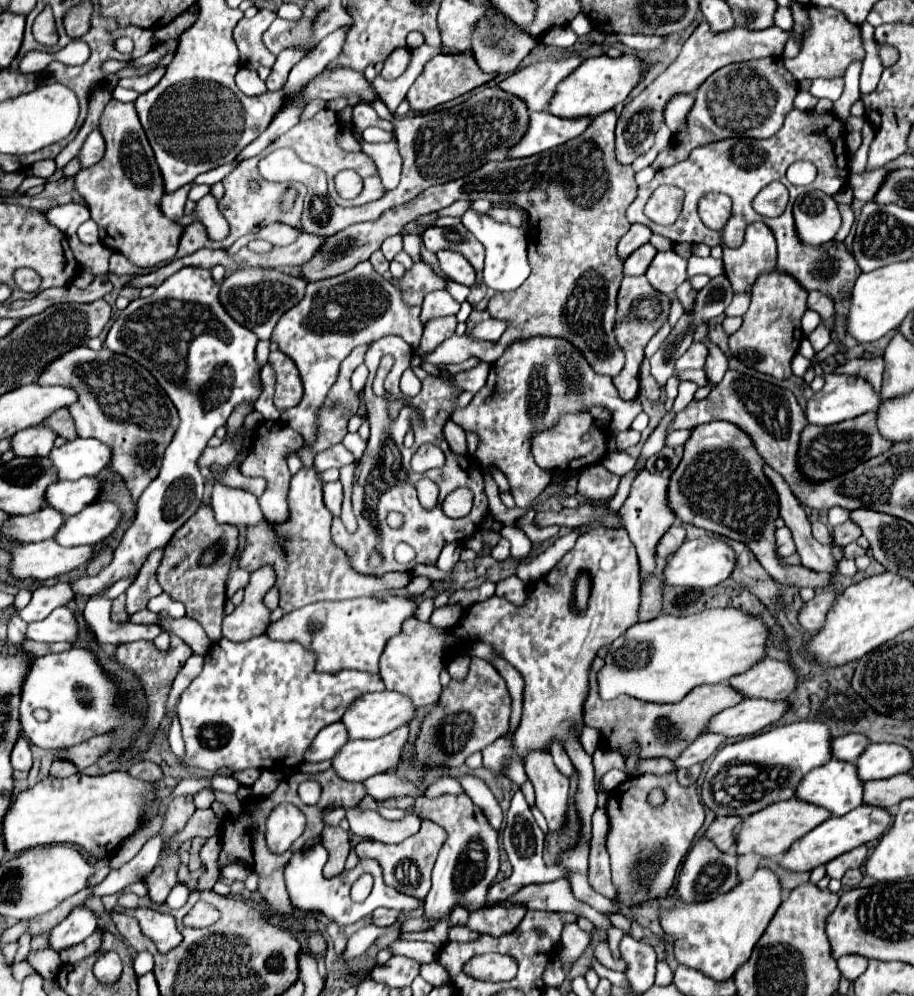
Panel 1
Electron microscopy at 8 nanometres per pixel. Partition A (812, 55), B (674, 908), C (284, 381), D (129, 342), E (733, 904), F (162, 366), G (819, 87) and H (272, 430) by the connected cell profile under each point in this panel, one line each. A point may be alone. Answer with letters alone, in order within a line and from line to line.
A
B E
C
D F
G
H

